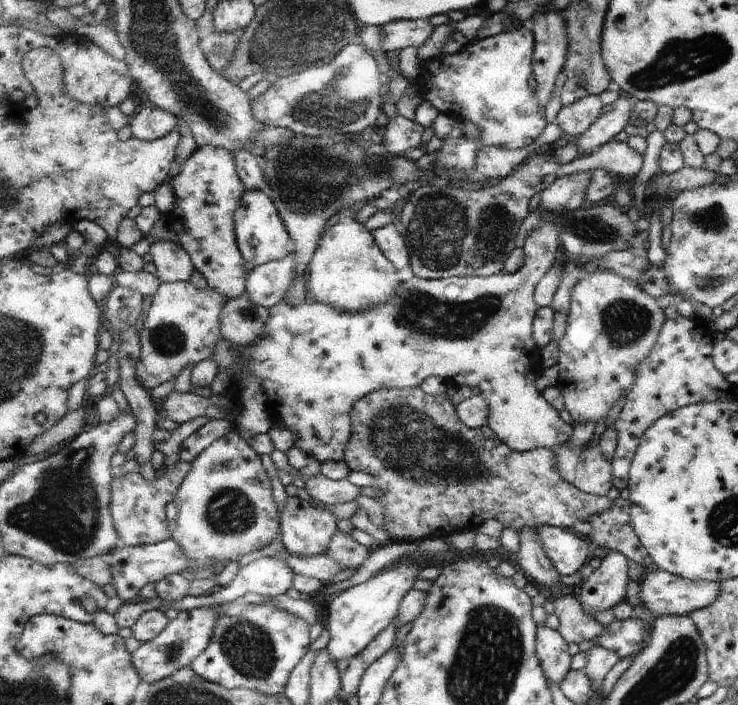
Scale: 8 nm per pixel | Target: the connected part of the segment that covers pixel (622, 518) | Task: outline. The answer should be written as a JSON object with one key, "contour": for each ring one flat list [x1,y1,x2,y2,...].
{"contour":[[616,498,609,510,603,510,603,514,595,514,591,518,589,522,591,532,588,537,598,547,608,551,619,550,643,567,649,566,654,561,635,533,630,507,629,499]]}

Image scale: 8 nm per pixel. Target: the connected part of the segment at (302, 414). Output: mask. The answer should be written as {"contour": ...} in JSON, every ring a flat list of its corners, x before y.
{"contour":[[550,221,543,222,541,228,535,228,533,232,529,234,526,239,526,244,523,246,523,250,527,252,525,258,525,265,519,272,505,274,500,273,489,277,448,277,445,279,421,279,413,276,410,280,403,282,399,293,395,298,391,298,387,304,379,304,379,306,371,306,367,310,361,310,357,314,353,312,347,312,347,310,339,310,337,306,329,306,329,304,322,304,314,302,311,304,301,304,301,306,291,306,287,300,281,300,279,304,276,304,271,308,271,318,267,320,267,326,265,334,263,334,263,340,259,342,257,346,251,346,251,348,237,348,237,346,231,346,231,342,227,342,223,339,223,342,219,344,218,350,215,350,214,358,219,364,219,370,221,372,227,372,227,374,233,374,236,379,241,372,241,362,247,364,251,374,256,375,262,380,261,385,265,391,267,405,269,408,269,415,272,425,281,425,288,429,294,440,294,446,303,450,303,452,309,454,311,457,320,463,333,461,344,461,346,457,347,444,351,442,351,431,353,427,353,420,351,420,351,414,354,412,355,405,361,401,361,398,369,396,379,390,405,390,411,388,421,387,423,382,426,382,427,378,437,376,443,378,449,386,459,388,462,386,468,386,473,389,477,387,479,389,482,398,485,398,487,406,489,406,489,418,487,418,487,426,491,428,498,435,498,438,505,442,512,450,517,451,532,451,540,447,544,448,559,448,570,441,571,436,574,434,574,424,567,424,561,420,559,411,557,411,545,398,542,392,537,390,535,386,535,380,543,374,545,368,543,368,543,358,541,358,541,348,533,342,533,320,537,316,537,310,540,307,535,302,535,290,537,290,537,284,543,280,543,276,560,261,560,252,562,250,562,243,559,237,559,230,557,226]]}

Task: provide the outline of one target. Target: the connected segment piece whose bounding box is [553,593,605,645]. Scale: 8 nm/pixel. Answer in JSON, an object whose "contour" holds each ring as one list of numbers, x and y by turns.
{"contour":[[569,593,554,599,553,602,556,608,555,615,560,620,557,630,569,645,581,644,605,632,605,628,595,618,587,616,579,597,575,598]]}

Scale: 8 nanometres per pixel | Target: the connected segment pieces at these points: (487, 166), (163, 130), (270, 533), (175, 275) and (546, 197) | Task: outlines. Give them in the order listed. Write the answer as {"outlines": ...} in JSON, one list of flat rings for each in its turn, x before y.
{"outlines":[[[495,146,484,148,477,156,476,171,490,183,496,183,514,174,519,164,524,162,527,156,530,154,524,149,507,150,507,148,495,148]],[[158,107,143,109,132,115,131,129,135,139,155,141,179,127,180,120]],[[236,430,211,444,193,460,191,468,175,500,178,513,172,538,197,562,197,566,193,564,182,576,191,581,213,580,220,573,215,570,215,564,221,564,223,558,231,560,275,542,281,525,279,506,260,455]],[[149,240,147,258,155,267,154,275,159,282,189,282,195,274,195,266,189,254,177,243,171,240]],[[591,171,566,175,555,180,547,190,540,194,540,206,546,212,560,213,562,210,581,209,585,202,585,192,591,180]]]}

